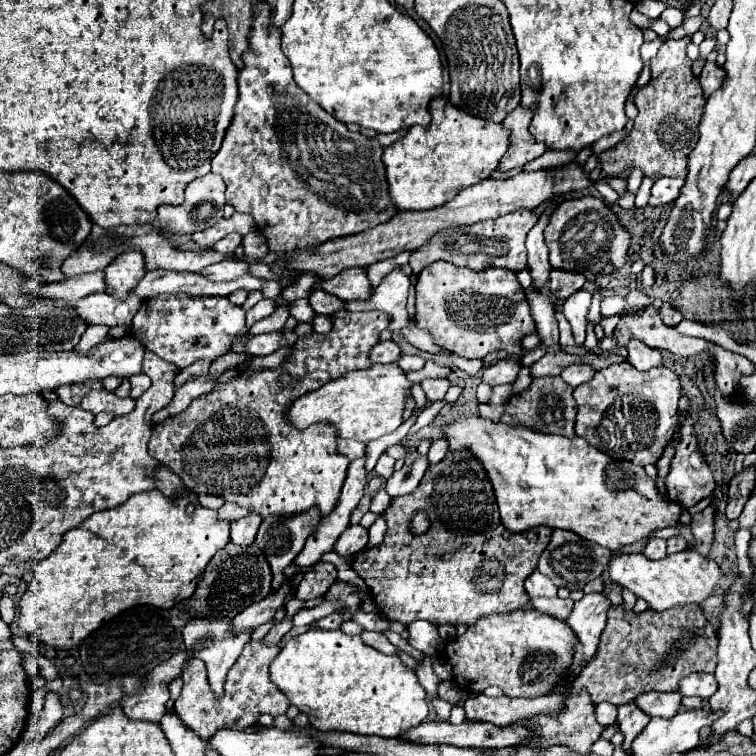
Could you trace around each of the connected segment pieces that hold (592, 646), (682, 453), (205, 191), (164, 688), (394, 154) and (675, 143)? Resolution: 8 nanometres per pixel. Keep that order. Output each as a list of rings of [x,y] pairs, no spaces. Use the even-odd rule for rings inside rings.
[[[590,593],[574,603],[574,609],[566,619],[566,623],[576,633],[580,645],[576,647],[576,653],[574,653],[570,677],[574,677],[576,675],[574,671],[580,671],[580,667],[594,657],[600,633],[606,625],[606,613],[610,605],[612,603],[606,599],[604,593]]]
[[[688,417],[680,425],[682,425],[680,429],[682,439],[676,447],[676,455],[670,465],[666,489],[670,501],[676,501],[682,507],[690,509],[704,497],[712,495],[716,483],[712,471],[704,461],[704,455],[698,449],[694,429],[692,429],[692,419]]]
[[[208,173],[204,177],[198,177],[186,187],[186,201],[182,205],[162,205],[158,209],[158,223],[162,231],[178,233],[178,235],[194,235],[198,231],[204,231],[206,227],[212,227],[218,223],[218,219],[224,217],[224,181],[220,175]]]
[[[178,651],[168,661],[156,665],[150,671],[146,687],[138,695],[124,697],[120,701],[120,707],[124,709],[128,719],[158,723],[162,715],[166,715],[166,703],[170,699],[168,683],[180,675],[186,659],[186,651]]]
[[[438,97],[438,99],[430,101],[430,115],[432,115],[432,121],[430,121],[428,129],[412,127],[404,139],[386,147],[386,151],[382,155],[382,161],[386,157],[390,201],[394,203],[394,207],[398,207],[396,209],[398,213],[428,211],[432,207],[442,207],[458,191],[462,191],[462,187],[470,187],[478,181],[484,181],[498,167],[498,161],[506,153],[506,147],[508,147],[508,131],[504,131],[500,123],[484,121],[484,119],[468,115],[466,111],[450,107],[446,97]]]
[[[690,37],[664,41],[658,55],[650,59],[652,79],[644,89],[638,91],[634,99],[638,107],[634,129],[622,143],[600,153],[604,175],[624,177],[630,169],[638,167],[652,181],[658,181],[660,177],[686,177],[686,155],[698,141],[698,123],[702,117],[702,107],[706,103],[700,79],[692,75],[692,61],[686,55],[688,43]]]

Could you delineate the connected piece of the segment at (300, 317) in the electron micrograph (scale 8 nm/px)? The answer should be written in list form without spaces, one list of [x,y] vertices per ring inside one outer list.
[[[296,299],[296,301],[290,305],[290,315],[292,315],[296,321],[306,321],[306,323],[310,323],[310,321],[316,317],[314,309],[308,305],[306,299]]]

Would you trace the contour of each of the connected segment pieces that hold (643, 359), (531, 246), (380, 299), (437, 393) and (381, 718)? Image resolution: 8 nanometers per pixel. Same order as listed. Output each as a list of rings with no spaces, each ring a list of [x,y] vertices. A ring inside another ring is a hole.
[[[630,341],[626,345],[628,353],[630,353],[630,363],[640,369],[640,371],[650,371],[650,367],[658,367],[658,365],[664,365],[662,361],[662,355],[658,349],[652,349],[652,347],[646,347],[644,343],[640,341]]]
[[[558,195],[554,199],[550,199],[550,203],[542,211],[536,227],[528,231],[528,239],[526,239],[528,269],[530,269],[530,275],[532,275],[532,287],[534,289],[544,289],[544,283],[548,281],[548,275],[550,275],[550,269],[552,269],[550,263],[548,263],[548,247],[544,243],[544,229],[546,229],[546,223],[550,221],[552,211],[556,209],[556,205],[562,199],[564,199],[564,195]]]
[[[394,269],[392,273],[388,273],[382,283],[374,289],[372,297],[366,301],[348,301],[346,309],[350,311],[386,311],[388,315],[392,315],[392,323],[388,330],[400,331],[406,327],[412,327],[412,319],[408,317],[406,309],[408,299],[408,289],[410,289],[410,279]]]
[[[436,377],[436,379],[424,379],[420,385],[426,391],[426,397],[430,401],[436,401],[436,399],[442,399],[446,395],[450,381],[446,377]]]
[[[312,629],[312,631],[306,631],[306,633],[302,633],[302,635],[292,637],[292,639],[284,645],[284,649],[278,653],[278,657],[272,661],[272,665],[270,665],[270,677],[272,677],[272,681],[278,685],[278,689],[280,689],[282,693],[288,695],[290,703],[296,705],[302,713],[308,715],[312,727],[316,727],[316,729],[320,729],[320,731],[332,731],[332,729],[336,729],[336,731],[350,731],[350,733],[360,733],[360,735],[400,737],[404,731],[408,731],[408,729],[420,725],[420,723],[426,719],[426,715],[428,715],[426,691],[424,691],[424,687],[418,683],[416,673],[410,671],[410,669],[400,661],[398,655],[384,655],[384,653],[376,651],[374,647],[366,645],[358,635],[352,635],[352,637],[350,637],[350,635],[344,635],[342,631],[322,631],[322,629]]]

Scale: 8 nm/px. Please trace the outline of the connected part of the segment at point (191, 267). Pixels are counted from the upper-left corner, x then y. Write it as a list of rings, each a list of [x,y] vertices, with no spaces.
[[[94,225],[88,239],[82,243],[82,247],[72,255],[68,257],[64,263],[62,263],[62,271],[68,275],[68,277],[76,277],[76,275],[82,275],[82,273],[90,273],[90,271],[98,271],[98,269],[104,269],[116,255],[120,255],[122,251],[126,251],[128,247],[140,247],[144,257],[146,257],[146,269],[152,271],[152,269],[168,269],[168,271],[202,271],[206,269],[208,265],[212,263],[218,263],[218,261],[224,261],[224,259],[232,259],[234,255],[224,255],[224,253],[218,253],[218,251],[180,251],[176,247],[170,245],[170,241],[166,241],[152,225],[120,225],[120,227],[112,227],[112,229],[104,229],[104,227],[98,227]]]

